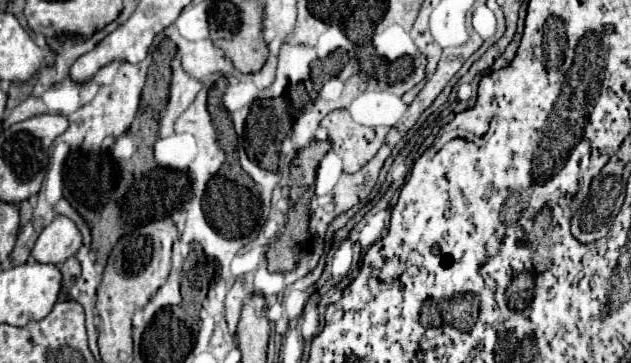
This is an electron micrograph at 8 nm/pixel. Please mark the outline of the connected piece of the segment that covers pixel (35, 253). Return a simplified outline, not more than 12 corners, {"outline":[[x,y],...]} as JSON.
{"outline":[[66,216],[38,236],[32,258],[62,264],[78,252],[82,236]]}

